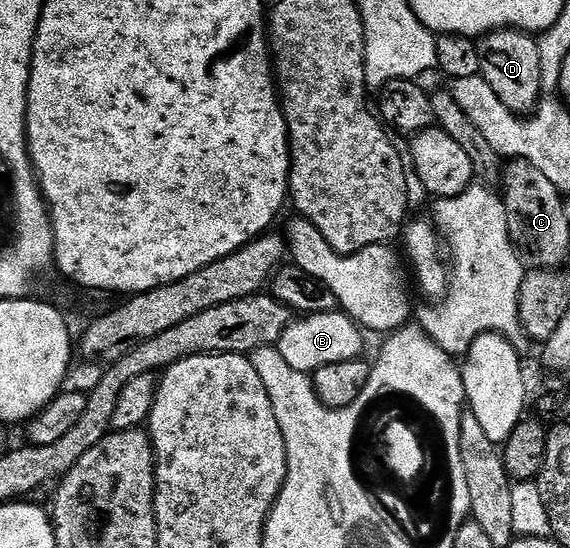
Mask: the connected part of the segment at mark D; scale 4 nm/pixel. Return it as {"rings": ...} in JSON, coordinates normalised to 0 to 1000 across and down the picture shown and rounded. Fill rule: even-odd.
{"rings":[[[865,55],[839,71],[840,100],[844,102],[844,141],[865,168],[872,168],[872,182],[886,190],[904,208],[930,210],[954,177],[956,166],[949,153],[949,95],[944,75],[921,55]]]}

